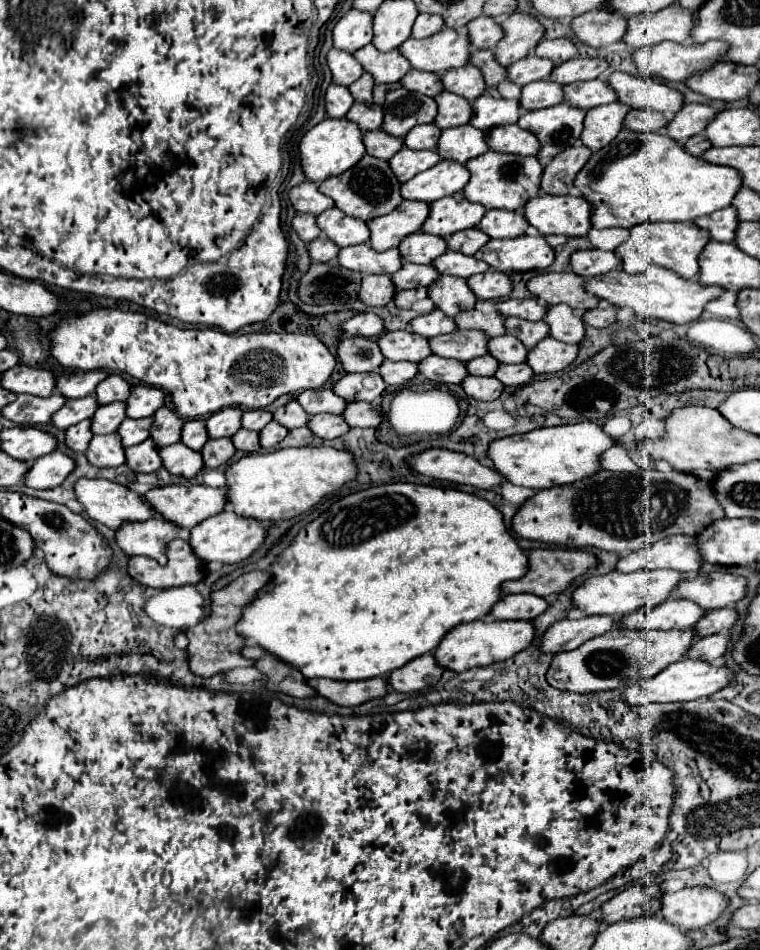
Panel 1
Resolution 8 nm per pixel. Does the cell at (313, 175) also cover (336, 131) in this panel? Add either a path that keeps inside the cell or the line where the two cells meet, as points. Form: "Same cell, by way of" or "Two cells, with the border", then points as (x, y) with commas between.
Same cell, by way of (327, 154)

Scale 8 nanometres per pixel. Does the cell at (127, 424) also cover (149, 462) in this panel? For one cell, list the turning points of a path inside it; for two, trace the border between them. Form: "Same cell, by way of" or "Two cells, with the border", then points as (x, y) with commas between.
Two cells, with the border (125, 448), (133, 447), (134, 445), (139, 445), (140, 443), (146, 441), (146, 439), (151, 438)

